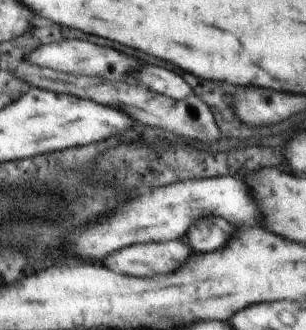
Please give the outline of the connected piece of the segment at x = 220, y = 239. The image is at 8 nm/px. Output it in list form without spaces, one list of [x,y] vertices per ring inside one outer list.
[[[209,216],[207,220],[201,218],[201,222],[191,226],[191,248],[195,252],[217,250],[231,238],[231,234],[233,234],[233,226],[227,220],[215,216]]]

